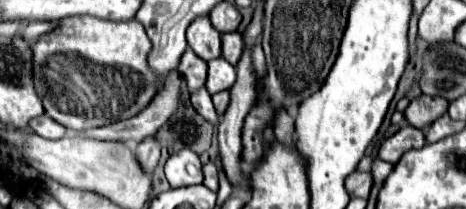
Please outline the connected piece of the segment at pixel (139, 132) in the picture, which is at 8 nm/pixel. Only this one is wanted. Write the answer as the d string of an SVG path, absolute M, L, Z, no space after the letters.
M174 71L168 75L164 91L160 91L156 95L156 99L144 111L140 111L140 115L126 119L126 121L110 123L108 127L82 131L82 135L100 139L100 141L120 141L120 143L136 141L136 143L140 143L140 141L156 135L160 125L164 125L168 121L168 117L176 111L178 89L180 89L180 73Z

